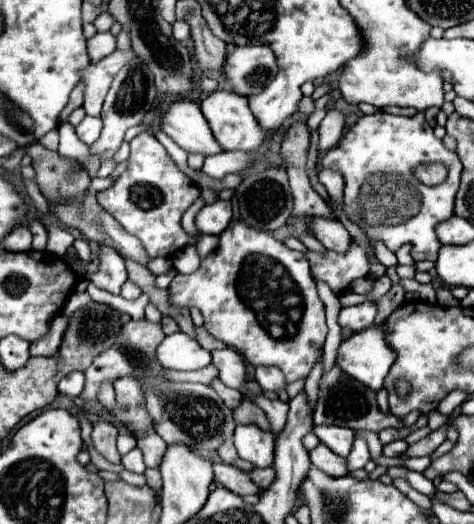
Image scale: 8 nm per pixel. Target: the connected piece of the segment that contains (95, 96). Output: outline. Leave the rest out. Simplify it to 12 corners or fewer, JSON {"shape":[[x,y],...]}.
{"shape":[[115,50],[81,72],[85,112],[99,116],[117,72],[135,58]]}

